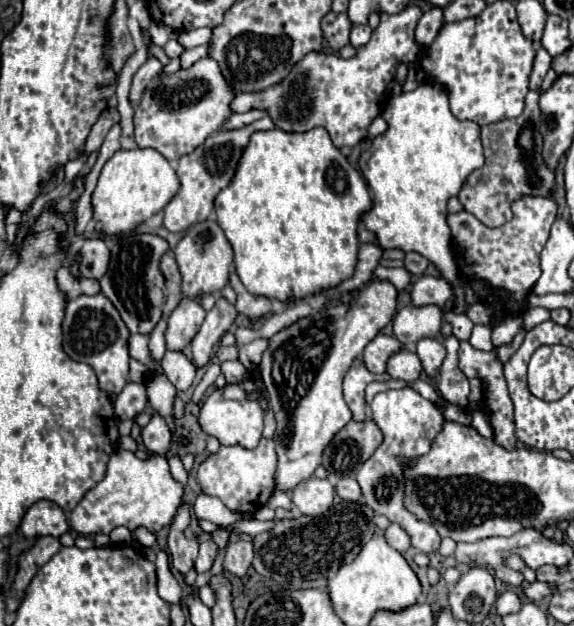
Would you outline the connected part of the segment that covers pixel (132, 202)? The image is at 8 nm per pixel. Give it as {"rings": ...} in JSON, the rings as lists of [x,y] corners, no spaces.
{"rings":[[[118,149],[102,167],[98,185],[92,195],[94,217],[102,221],[108,235],[134,229],[140,221],[162,211],[164,205],[178,193],[180,181],[172,165],[156,149]]]}

